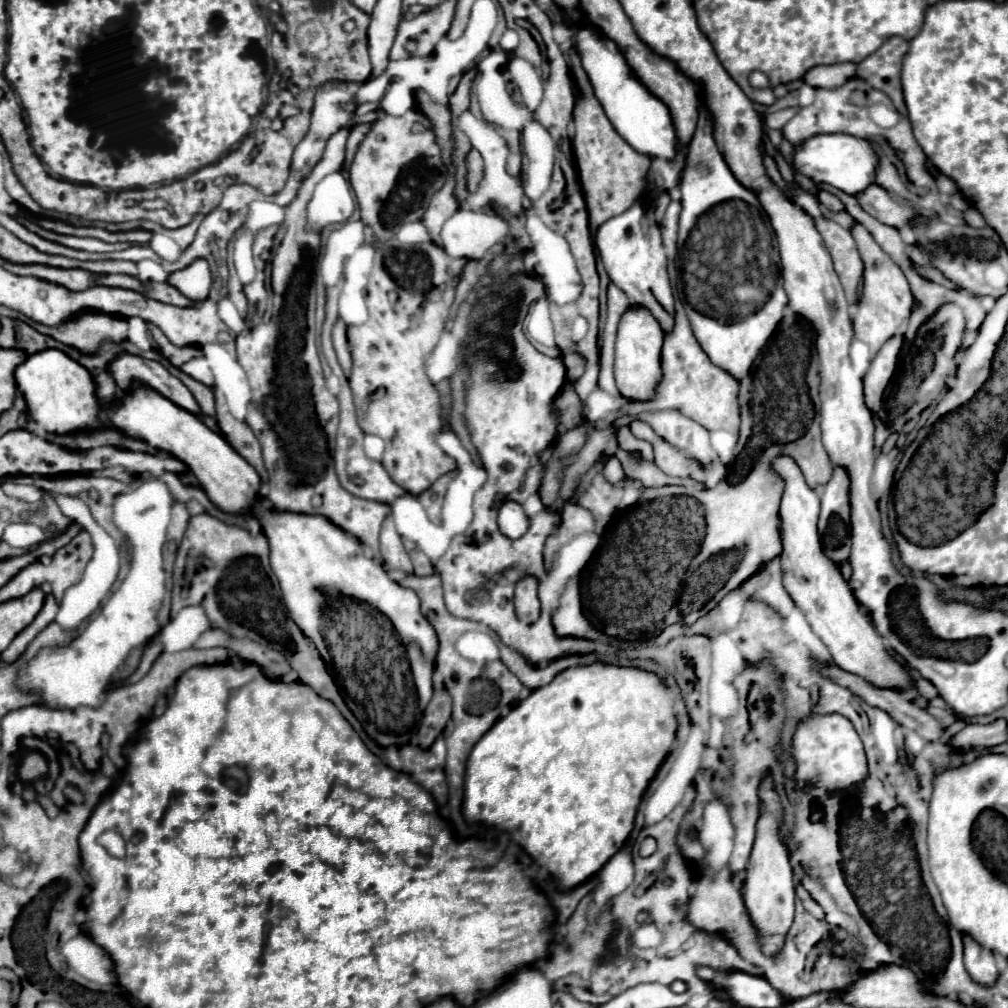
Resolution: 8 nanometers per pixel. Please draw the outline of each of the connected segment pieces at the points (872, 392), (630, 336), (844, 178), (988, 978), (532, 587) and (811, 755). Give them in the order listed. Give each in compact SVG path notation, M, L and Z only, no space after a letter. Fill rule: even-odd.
M894 335L890 341L886 341L886 345L870 363L868 373L864 375L864 403L872 411L872 415L876 415L882 409L882 393L894 373L902 341L904 341L902 335Z
M630 307L618 325L616 337L616 361L614 361L614 379L622 397L630 401L652 401L656 389L662 381L662 343L664 331L656 317L646 307Z
M816 135L796 147L794 167L810 177L814 183L826 183L836 189L842 189L850 195L862 193L868 185L872 185L872 179L878 169L878 155L874 153L872 145L866 139L852 137L852 135Z
M962 933L962 943L964 943L964 965L970 977L980 985L992 985L998 977L992 953L980 943L976 943L968 933Z
M522 579L516 585L516 613L522 621L536 621L540 613L540 603L536 597L536 579Z
M839 714L810 715L802 719L792 739L794 757L796 757L796 783L802 785L816 785L818 789L828 791L846 791L852 789L858 781L862 781L868 773L866 757L862 749L862 741L854 731L852 723ZM832 723L832 725L830 725Z

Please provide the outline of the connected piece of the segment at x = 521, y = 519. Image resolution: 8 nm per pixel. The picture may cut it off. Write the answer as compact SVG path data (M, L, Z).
M506 501L498 511L498 527L506 537L520 537L528 531L530 519L516 501Z

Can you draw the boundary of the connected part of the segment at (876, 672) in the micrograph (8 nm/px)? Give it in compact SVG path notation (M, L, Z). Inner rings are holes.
M776 457L774 469L784 477L786 491L780 505L782 517L782 545L784 551L780 555L784 567L784 587L794 599L794 603L802 609L806 621L814 629L814 633L828 647L832 661L878 689L894 689L898 693L910 693L914 689L914 679L908 669L896 661L882 637L878 637L872 621L860 611L858 601L852 595L852 589L840 575L836 563L826 557L820 545L820 535L816 529L820 499L818 493L812 491L800 473L800 469L790 461L790 457Z

